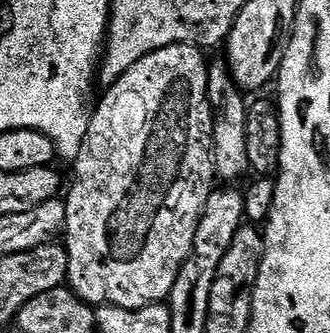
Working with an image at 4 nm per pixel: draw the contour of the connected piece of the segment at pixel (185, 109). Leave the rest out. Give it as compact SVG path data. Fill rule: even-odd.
M174 44L158 48L139 61L121 77L117 83L110 85L103 96L103 101L94 105L89 130L85 134L85 142L81 146L81 154L73 161L75 181L65 192L67 206L67 223L65 225L65 247L67 249L67 279L72 292L92 306L112 304L125 310L137 310L150 304L162 304L173 290L173 282L177 282L177 274L181 266L189 258L193 250L193 238L197 234L197 222L205 210L205 202L209 202L213 189L217 184L215 174L215 157L213 155L213 137L215 121L211 103L207 101L208 61L203 61L204 53L191 44Z

